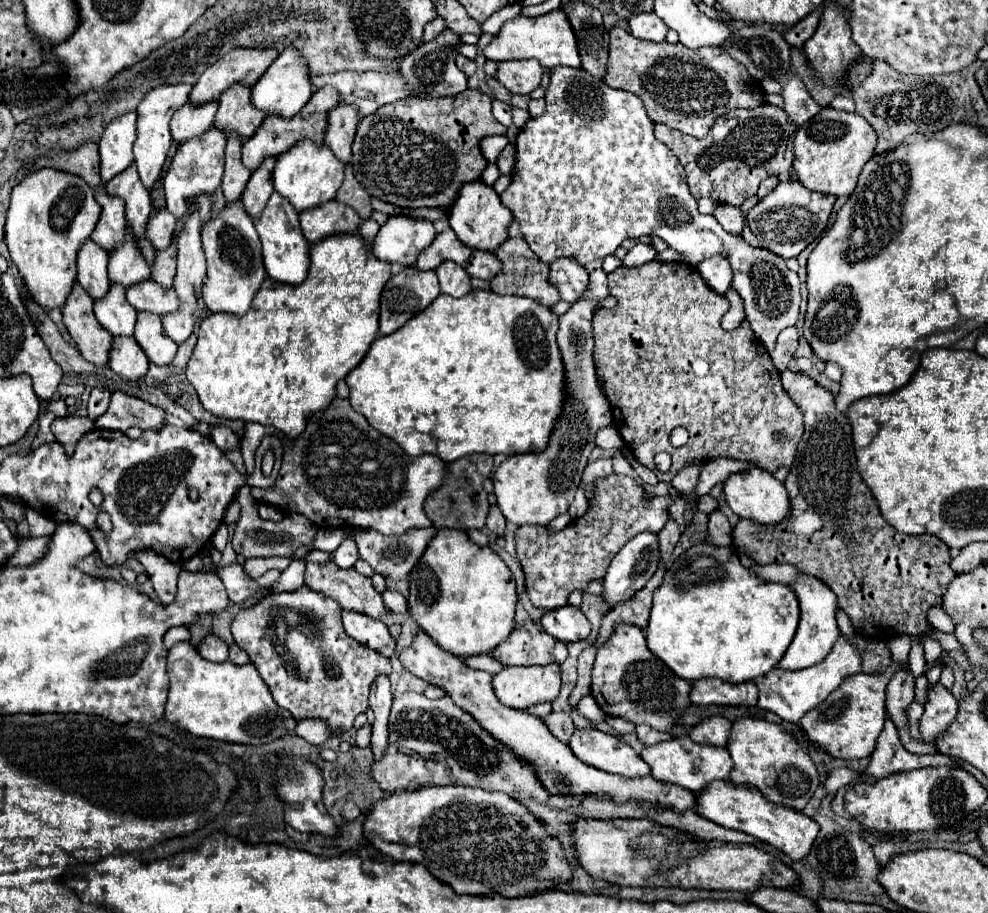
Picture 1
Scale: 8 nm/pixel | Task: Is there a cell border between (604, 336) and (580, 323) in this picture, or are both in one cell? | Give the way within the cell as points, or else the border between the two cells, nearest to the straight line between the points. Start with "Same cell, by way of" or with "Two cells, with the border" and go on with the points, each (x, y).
Two cells, with the border (597, 376), (596, 363), (594, 361), (594, 338), (592, 335), (592, 319), (594, 313), (601, 307)

